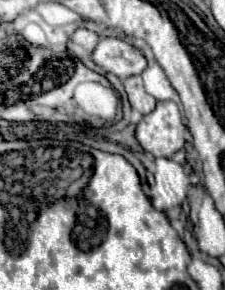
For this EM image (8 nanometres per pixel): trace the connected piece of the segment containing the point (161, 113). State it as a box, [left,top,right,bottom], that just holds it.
[135,102,185,158]

